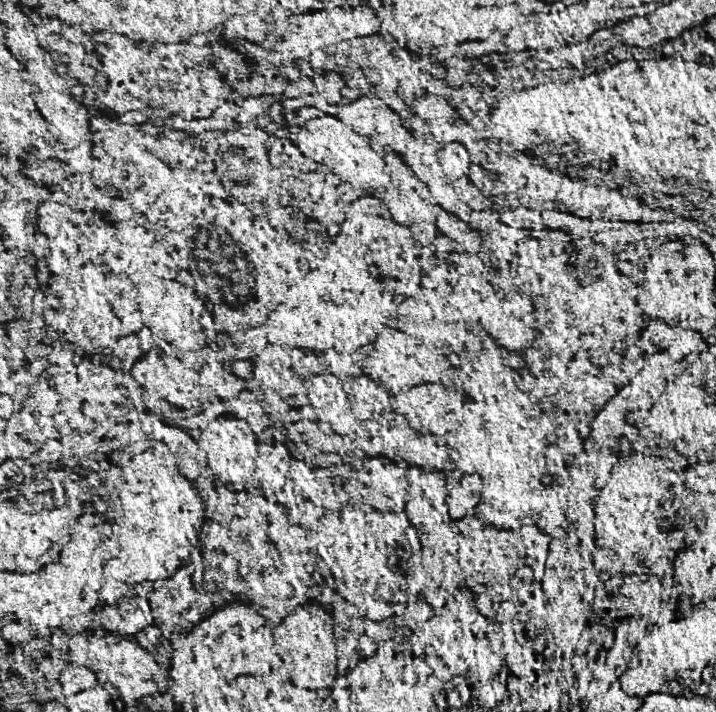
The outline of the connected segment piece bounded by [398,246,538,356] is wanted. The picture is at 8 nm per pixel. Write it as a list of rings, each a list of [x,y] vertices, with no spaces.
[[[434,246],[424,250],[424,292],[400,306],[400,330],[424,342],[438,356],[462,354],[464,342],[474,322],[486,314],[504,316],[502,340],[512,348],[528,348],[534,344],[538,322],[534,304],[514,292],[506,292],[488,278],[486,264],[466,252],[442,252]]]

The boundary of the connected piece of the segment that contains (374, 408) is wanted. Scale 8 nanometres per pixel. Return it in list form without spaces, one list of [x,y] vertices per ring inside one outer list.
[[[358,376],[356,380],[350,382],[348,398],[360,422],[378,420],[384,412],[390,410],[388,408],[390,392],[366,376]]]

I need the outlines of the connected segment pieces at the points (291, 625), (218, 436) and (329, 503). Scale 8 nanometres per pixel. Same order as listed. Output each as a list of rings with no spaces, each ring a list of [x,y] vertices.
[[[316,602],[296,606],[284,622],[274,630],[274,642],[278,656],[286,662],[290,678],[296,686],[320,692],[330,686],[336,674],[336,654],[334,654],[334,624],[330,614]]]
[[[234,416],[212,418],[210,422],[206,422],[198,444],[206,466],[221,483],[244,486],[252,480],[258,460],[258,444],[256,434],[242,420]]]
[[[296,460],[286,484],[278,492],[278,500],[286,510],[294,510],[304,502],[314,502],[324,510],[330,510],[338,504],[338,492],[330,482],[320,480],[302,460]]]

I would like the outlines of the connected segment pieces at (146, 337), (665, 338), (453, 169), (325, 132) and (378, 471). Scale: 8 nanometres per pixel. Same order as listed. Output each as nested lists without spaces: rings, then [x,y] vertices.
[[[144,326],[144,328],[138,332],[138,340],[140,340],[142,350],[144,350],[144,352],[148,352],[148,350],[152,350],[152,348],[154,348],[156,336],[152,334],[152,330],[150,330],[150,328],[146,328],[146,326]]]
[[[652,322],[646,328],[646,334],[642,336],[642,348],[648,354],[658,354],[658,352],[666,352],[674,340],[676,340],[676,328],[666,324],[666,322]]]
[[[450,142],[446,144],[442,150],[440,150],[440,162],[444,166],[444,172],[450,180],[456,180],[456,178],[462,178],[470,166],[472,166],[472,160],[468,156],[468,152],[464,150],[464,146],[460,142]]]
[[[328,114],[328,116],[314,116],[314,120],[306,120],[298,126],[296,132],[296,146],[298,150],[316,166],[326,166],[334,174],[338,174],[344,182],[352,184],[354,188],[382,188],[388,180],[386,164],[384,164],[384,152],[364,136],[356,134],[340,116]]]
[[[372,454],[356,472],[356,484],[360,496],[380,512],[402,510],[406,504],[404,476],[398,464],[386,456]]]

